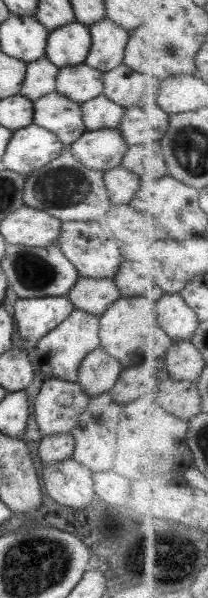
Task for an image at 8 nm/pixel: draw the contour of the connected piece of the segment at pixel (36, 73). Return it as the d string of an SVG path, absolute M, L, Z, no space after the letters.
M45 57L26 63L25 77L18 94L34 102L53 92L58 70L59 68Z

